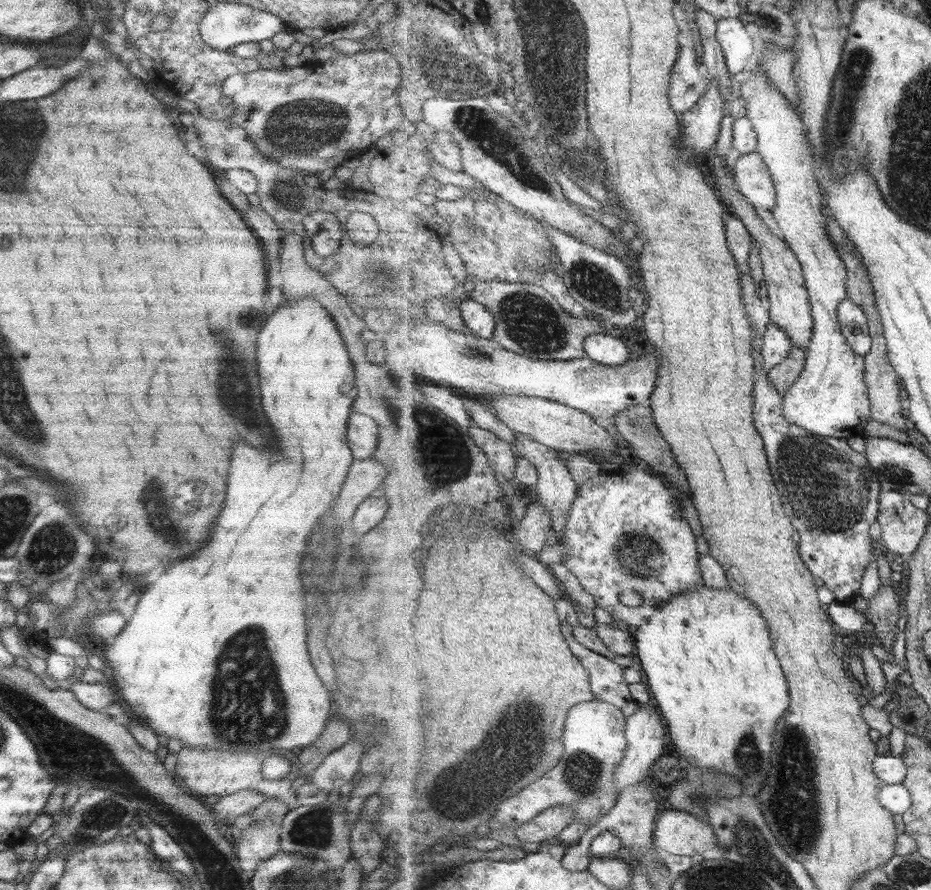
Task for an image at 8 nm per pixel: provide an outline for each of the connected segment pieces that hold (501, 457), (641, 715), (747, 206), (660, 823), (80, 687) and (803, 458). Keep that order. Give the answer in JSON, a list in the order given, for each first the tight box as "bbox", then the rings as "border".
[{"bbox":[468,427,518,482],"border":[[[469,427],[468,431],[490,460],[496,464],[497,472],[512,482],[518,470],[518,454],[514,444],[494,432],[479,427]]]},{"bbox":[614,706,671,795],"border":[[[646,706],[644,709],[639,709],[633,716],[626,717],[626,719],[626,737],[628,738],[629,746],[624,759],[616,766],[614,772],[615,790],[619,792],[619,795],[626,788],[631,788],[638,782],[645,780],[649,770],[652,770],[653,764],[661,756],[669,753],[667,750],[671,750],[671,745],[667,745],[670,744],[669,728],[658,708]]]},{"bbox":[709,155,814,350],"border":[[[715,155],[709,163],[710,169],[715,173],[713,177],[715,186],[721,197],[733,206],[732,214],[743,220],[751,231],[763,259],[764,282],[770,300],[770,319],[776,326],[785,330],[794,345],[798,345],[803,350],[809,349],[814,334],[814,315],[812,314],[810,293],[806,285],[806,275],[802,269],[802,262],[773,227],[772,221],[766,215],[761,215],[759,210],[739,191],[739,186],[732,173],[733,165],[729,165],[729,161],[726,162],[726,166],[719,162],[721,160],[718,159],[718,155]]]},{"bbox":[654,808,719,857],"border":[[[675,808],[660,814],[654,830],[654,841],[662,853],[690,857],[719,845],[713,825]]]},{"bbox":[65,681,118,712],"border":[[[78,681],[65,686],[79,704],[95,712],[104,712],[106,706],[118,701],[117,693],[110,684],[85,684]]]},{"bbox":[754,368,883,604],"border":[[[765,368],[760,376],[755,377],[754,423],[762,434],[766,445],[766,455],[770,462],[775,482],[777,482],[784,509],[791,522],[799,531],[802,560],[811,573],[823,581],[839,603],[853,604],[859,597],[861,580],[865,576],[867,566],[871,564],[871,541],[869,528],[878,522],[880,511],[880,494],[883,489],[879,475],[872,466],[855,464],[849,454],[837,450],[825,442],[825,437],[808,432],[802,426],[789,422],[784,415],[784,396],[777,392],[775,385],[769,380]]]}]

